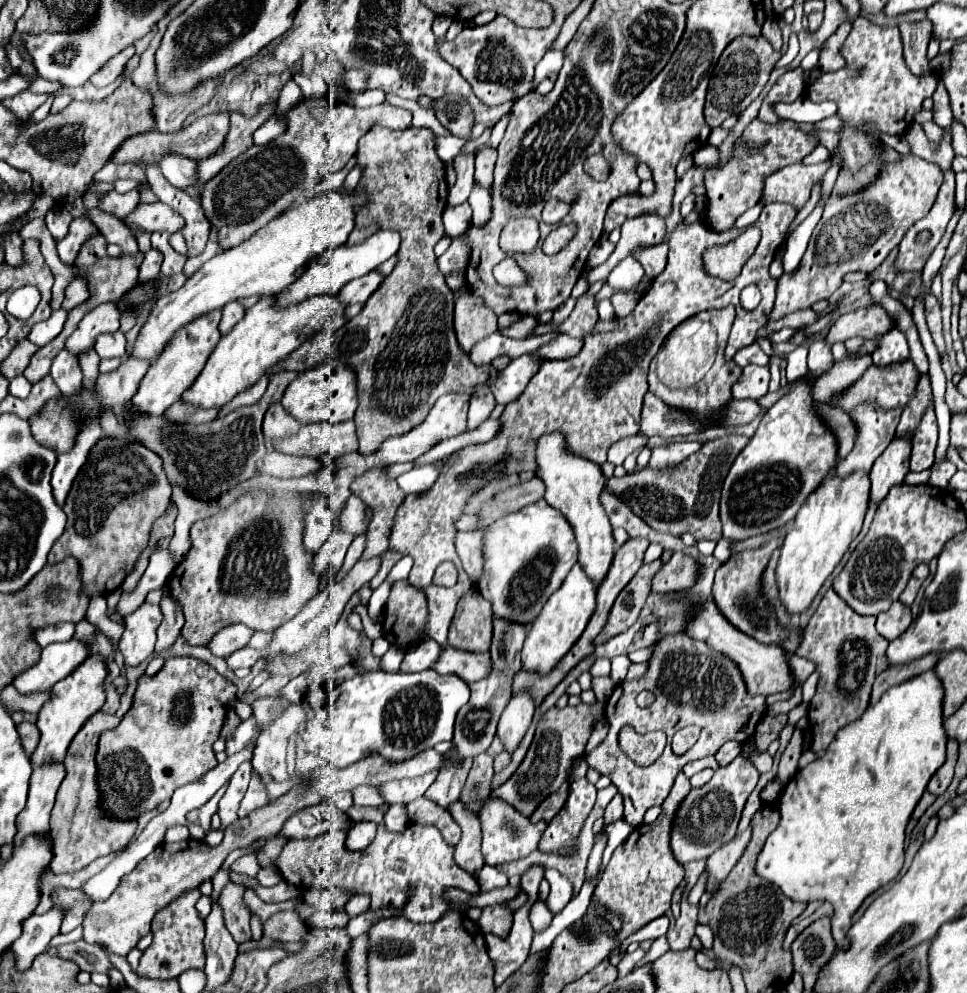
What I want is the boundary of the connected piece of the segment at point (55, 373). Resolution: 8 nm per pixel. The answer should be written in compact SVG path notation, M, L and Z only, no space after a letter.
M62 350L52 366L50 366L50 376L54 380L54 384L60 388L62 396L66 396L68 400L76 394L80 394L80 382L82 382L82 370L78 364L78 358L72 358L72 354L68 354L66 350Z

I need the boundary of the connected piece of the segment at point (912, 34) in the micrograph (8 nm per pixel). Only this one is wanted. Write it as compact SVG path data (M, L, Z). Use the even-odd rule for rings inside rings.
M928 18L920 22L902 22L900 32L904 42L904 60L908 68L918 76L930 74L932 68L930 60L926 58L926 48L932 38L932 22Z

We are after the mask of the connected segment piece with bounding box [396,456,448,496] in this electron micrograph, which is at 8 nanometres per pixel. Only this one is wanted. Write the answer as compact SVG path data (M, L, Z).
M448 456L442 458L442 460L438 460L438 462L434 462L434 464L416 466L416 468L412 468L410 472L398 476L396 482L398 482L398 486L400 486L406 494L420 496L420 494L428 492L428 490L434 486L434 482L438 480L440 470L442 470L442 466L444 466L446 462L448 462Z

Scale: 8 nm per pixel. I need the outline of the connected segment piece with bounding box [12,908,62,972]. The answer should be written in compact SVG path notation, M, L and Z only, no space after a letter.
M52 908L46 914L34 914L28 922L24 922L24 934L16 940L16 946L12 946L18 972L26 972L34 958L46 952L48 942L59 934L61 912L58 908Z

